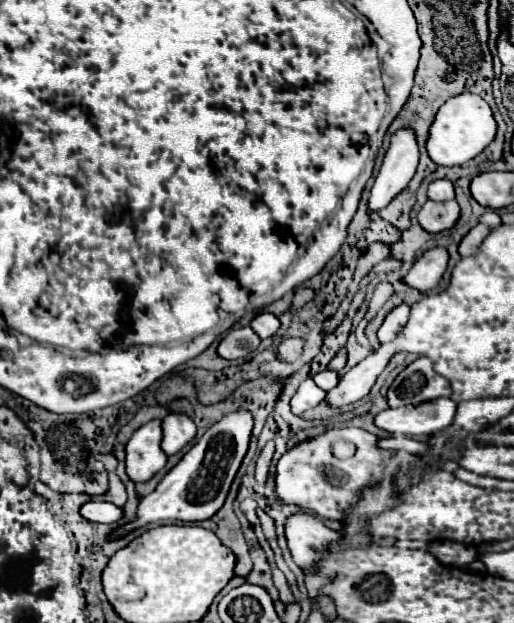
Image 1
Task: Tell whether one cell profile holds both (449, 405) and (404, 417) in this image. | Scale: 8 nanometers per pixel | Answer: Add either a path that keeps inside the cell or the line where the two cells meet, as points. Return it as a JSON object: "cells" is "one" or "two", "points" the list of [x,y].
{"cells":"one","points":[[433,424],[413,424]]}

